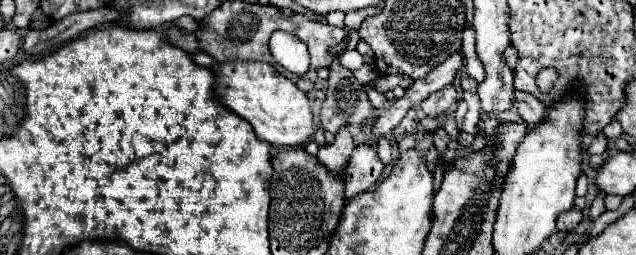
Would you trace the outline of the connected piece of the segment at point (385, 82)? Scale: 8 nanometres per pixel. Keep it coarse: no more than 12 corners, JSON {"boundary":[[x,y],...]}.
{"boundary":[[381,75],[375,80],[379,92],[395,86],[408,89],[413,84],[407,75]]}

